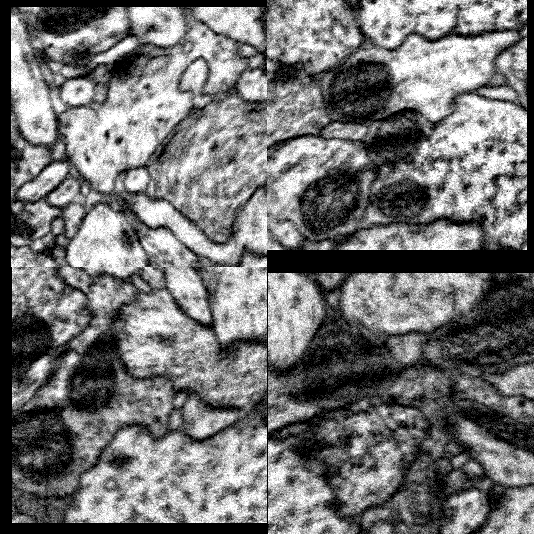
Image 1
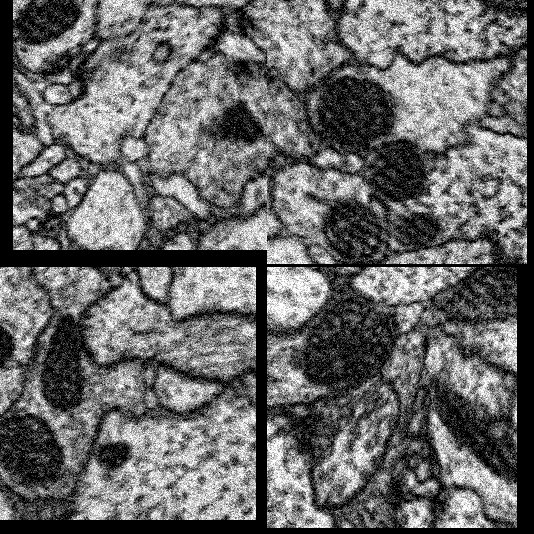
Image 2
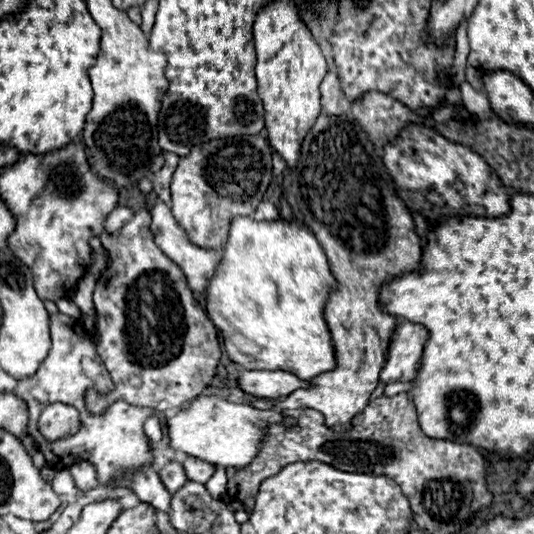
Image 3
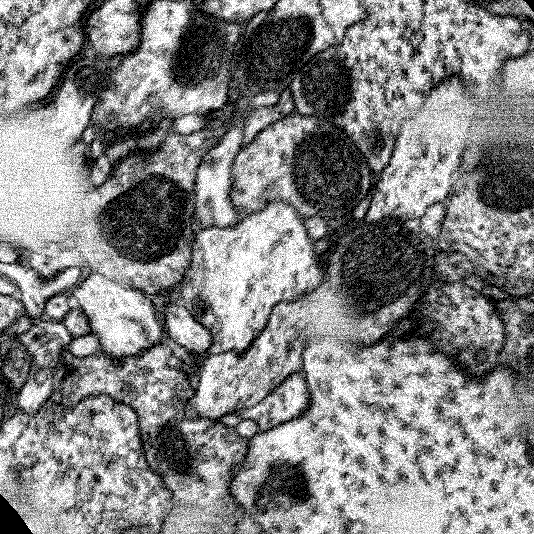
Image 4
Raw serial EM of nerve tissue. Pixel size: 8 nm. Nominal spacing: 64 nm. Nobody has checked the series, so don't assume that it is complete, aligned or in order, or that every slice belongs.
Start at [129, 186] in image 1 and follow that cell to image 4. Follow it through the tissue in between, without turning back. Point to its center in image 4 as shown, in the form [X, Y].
[35, 287]

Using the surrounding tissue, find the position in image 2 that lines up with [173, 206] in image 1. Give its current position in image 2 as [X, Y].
[184, 169]

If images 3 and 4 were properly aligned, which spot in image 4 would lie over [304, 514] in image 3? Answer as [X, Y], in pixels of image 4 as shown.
[89, 458]

